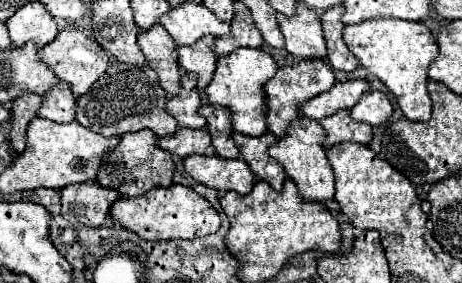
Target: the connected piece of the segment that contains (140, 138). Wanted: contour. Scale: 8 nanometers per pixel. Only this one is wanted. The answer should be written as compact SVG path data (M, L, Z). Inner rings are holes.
M142 129L120 137L118 149L108 153L108 161L104 159L96 183L104 187L112 187L120 191L124 197L126 195L136 197L136 195L144 195L152 187L170 187L174 183L174 173L176 173L176 165L172 161L172 155L160 149L158 135L154 135L150 129Z

